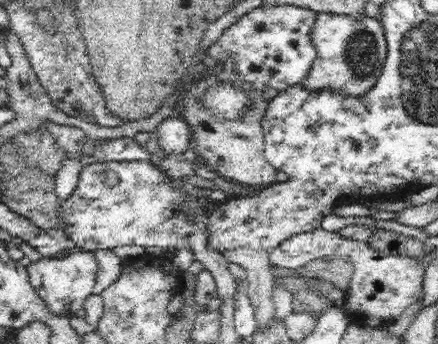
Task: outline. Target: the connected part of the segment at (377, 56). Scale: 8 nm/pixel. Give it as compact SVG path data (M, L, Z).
M318 12L309 35L311 46L316 51L314 61L302 85L309 93L340 93L349 99L361 99L380 80L384 58L387 54L385 35L376 18L367 15Z

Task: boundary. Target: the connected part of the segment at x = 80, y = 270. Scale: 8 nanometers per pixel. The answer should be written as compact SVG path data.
M79 250L67 257L40 257L31 260L25 266L29 272L29 279L33 290L46 308L56 317L76 317L76 312L85 306L87 298L94 293L96 286L96 259L90 252Z

